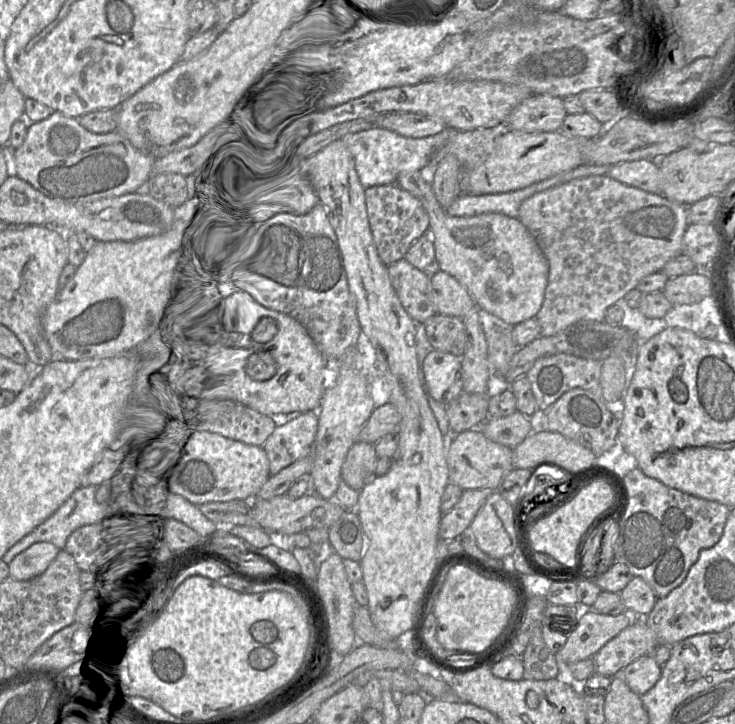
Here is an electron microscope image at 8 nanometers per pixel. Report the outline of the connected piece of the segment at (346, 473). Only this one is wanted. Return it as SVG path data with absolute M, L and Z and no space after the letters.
M355 442L341 466L341 481L360 491L373 478L377 459L373 444Z

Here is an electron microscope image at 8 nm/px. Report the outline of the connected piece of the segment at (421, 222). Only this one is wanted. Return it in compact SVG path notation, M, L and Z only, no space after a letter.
M396 185L365 189L364 203L374 247L385 266L404 258L409 247L428 232L429 219L420 201Z

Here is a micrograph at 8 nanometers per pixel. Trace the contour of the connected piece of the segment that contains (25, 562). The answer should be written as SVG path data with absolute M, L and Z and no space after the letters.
M38 541L18 553L9 564L10 577L29 580L42 574L61 549L48 541Z

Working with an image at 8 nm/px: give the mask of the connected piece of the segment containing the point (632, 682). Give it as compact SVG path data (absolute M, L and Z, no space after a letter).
M645 655L622 669L620 675L628 687L641 696L660 679L661 668L651 655Z

